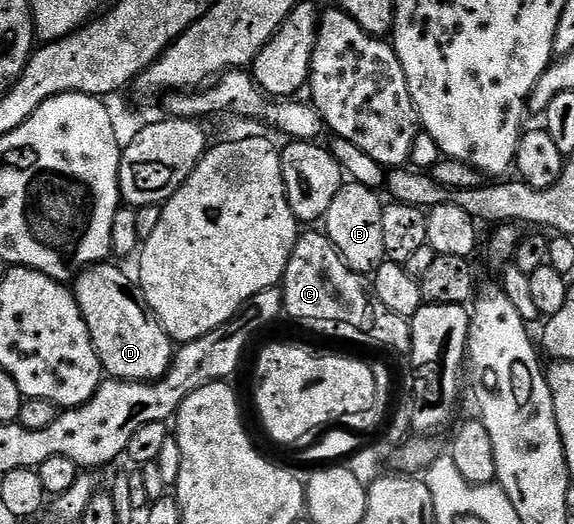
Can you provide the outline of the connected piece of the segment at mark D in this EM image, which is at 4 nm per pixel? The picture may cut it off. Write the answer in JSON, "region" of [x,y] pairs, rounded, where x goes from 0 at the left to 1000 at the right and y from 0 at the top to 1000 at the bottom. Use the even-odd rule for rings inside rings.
{"region":[[[153,508],[131,532],[131,567],[159,634],[176,704],[192,723],[272,729],[301,693],[305,655],[253,576],[253,559],[204,508]]]}

